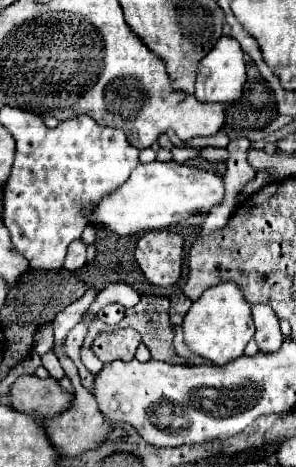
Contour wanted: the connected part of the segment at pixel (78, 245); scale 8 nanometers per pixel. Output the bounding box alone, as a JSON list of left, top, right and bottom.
[65,241,85,271]

